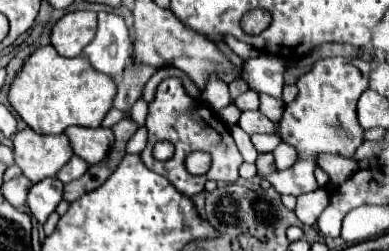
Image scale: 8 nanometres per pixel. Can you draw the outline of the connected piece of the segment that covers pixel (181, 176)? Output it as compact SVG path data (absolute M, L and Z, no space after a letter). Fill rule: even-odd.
M170 77L158 85L158 93L156 93L154 101L148 105L146 127L148 127L148 145L140 153L146 167L152 169L154 173L166 177L180 193L192 197L192 195L204 191L204 183L208 179L224 181L224 183L234 183L238 179L238 167L242 165L244 159L242 159L242 155L240 155L240 151L228 131L228 125L216 113L212 113L212 109L208 105L198 103L192 97L188 97L180 79ZM158 141L170 141L176 147L172 159L168 159L168 161L154 159L152 149ZM196 151L208 153L212 157L212 165L210 165L208 173L204 173L204 175L192 175L186 171L186 165L184 165L186 155L196 153Z

